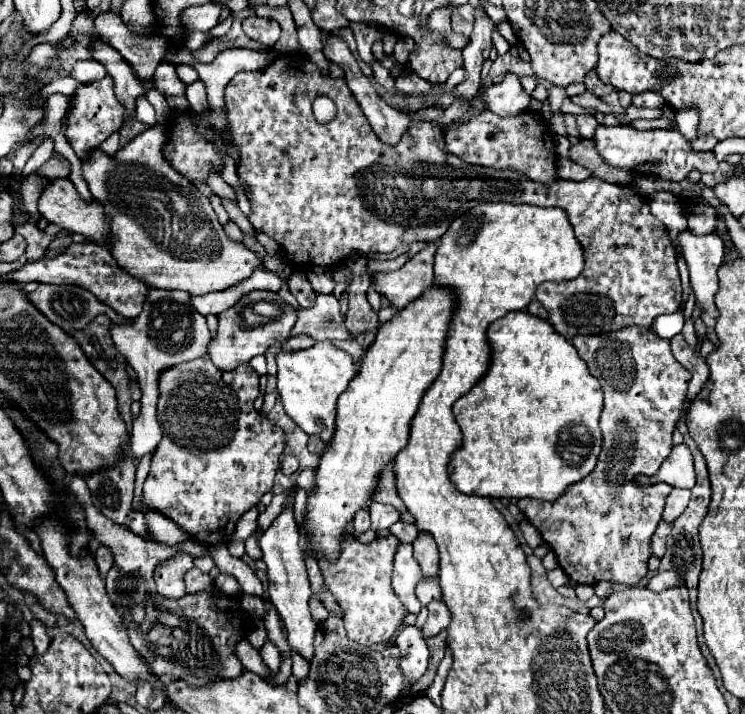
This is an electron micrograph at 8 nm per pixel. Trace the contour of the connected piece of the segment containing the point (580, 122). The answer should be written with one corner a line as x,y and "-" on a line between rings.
577,116
577,128
583,138
591,138
595,134
597,126
598,122
595,120
595,116

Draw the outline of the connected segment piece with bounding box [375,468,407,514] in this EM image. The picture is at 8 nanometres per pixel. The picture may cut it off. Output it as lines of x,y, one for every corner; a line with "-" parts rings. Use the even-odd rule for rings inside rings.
393,468
383,470
381,484
379,484
377,490
381,490
381,492
375,494
375,500
377,500
377,502
391,504
391,506
393,506
397,512
401,512
401,514
407,512
407,506
403,504
403,500
401,500
399,494
397,494
397,484
395,484
395,472
393,472

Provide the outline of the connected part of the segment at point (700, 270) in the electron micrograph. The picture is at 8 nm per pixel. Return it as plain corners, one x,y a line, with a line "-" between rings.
683,232
679,236
679,244
689,266
695,308
701,310
699,318
703,320
705,328
713,330
719,316
713,304
713,296
717,292
717,270
723,258
723,240
717,234
695,236
691,232

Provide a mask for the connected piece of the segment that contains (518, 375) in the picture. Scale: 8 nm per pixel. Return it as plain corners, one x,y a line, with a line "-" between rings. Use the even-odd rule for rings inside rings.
511,312
505,318
493,322
487,328
487,338
489,338
489,346
491,346
491,360
489,360
489,368
487,372
479,378
479,382
467,392
463,394
455,404
453,404
453,414
455,420
461,428
463,440
461,446
451,454
451,462
449,462
449,478
451,482
457,486
457,490
461,490
463,494
475,494
475,496
485,496
485,498
537,498
537,500
555,500
559,498
567,486
571,486
573,482
583,480
597,462
597,456
601,452
601,430
599,430
599,414
603,410
603,392
601,392
601,384
595,376
589,374
587,364
579,358
575,346
571,342
565,340
565,336
559,336
559,332
555,332
555,328
551,328
551,324
547,320
541,320
537,316
531,316
529,312

